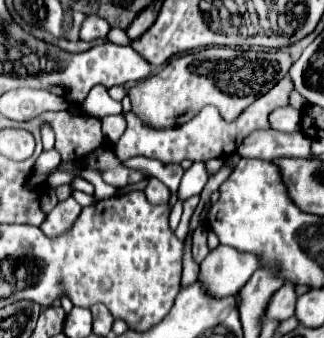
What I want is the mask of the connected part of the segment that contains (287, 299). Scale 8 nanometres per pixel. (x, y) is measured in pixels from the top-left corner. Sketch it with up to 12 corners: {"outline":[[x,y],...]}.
{"outline":[[287,282],[269,302],[265,320],[295,316],[295,284]]}

